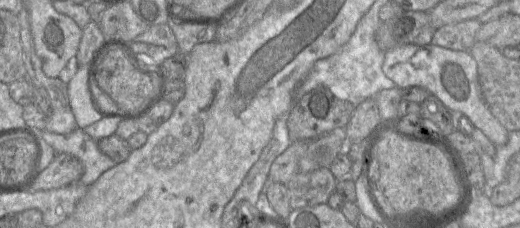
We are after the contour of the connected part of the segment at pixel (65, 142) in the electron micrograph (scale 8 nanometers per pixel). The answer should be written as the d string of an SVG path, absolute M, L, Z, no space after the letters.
M76 128L68 134L57 134L47 130L37 132L56 153L70 154L82 163L84 172L79 182L84 185L92 185L105 171L117 165L101 152L97 141L83 129Z

